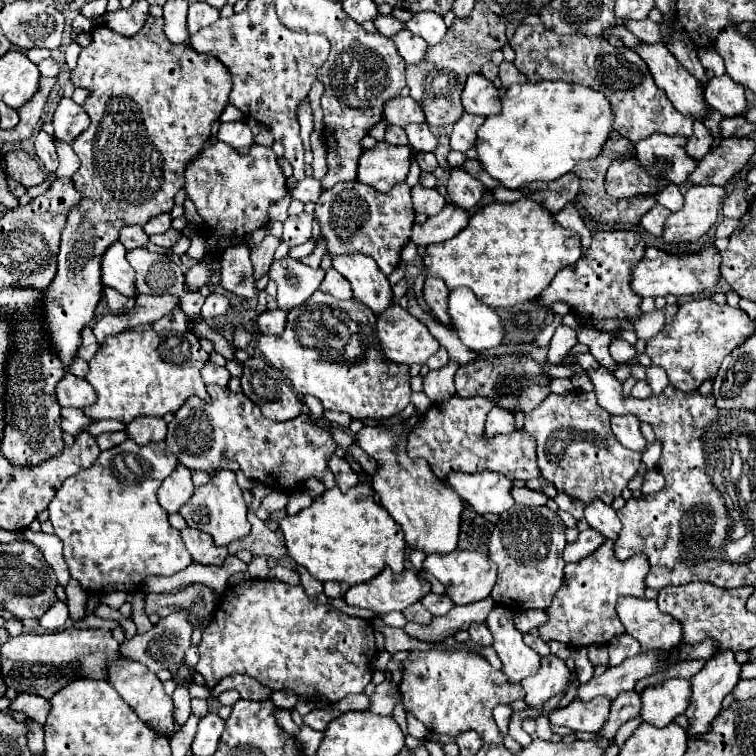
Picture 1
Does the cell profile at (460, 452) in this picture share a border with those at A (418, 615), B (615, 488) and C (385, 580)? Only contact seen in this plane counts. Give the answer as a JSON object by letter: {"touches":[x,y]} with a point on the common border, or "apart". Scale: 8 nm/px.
{"A":"apart","B":{"touches":[536,450]},"C":"apart"}

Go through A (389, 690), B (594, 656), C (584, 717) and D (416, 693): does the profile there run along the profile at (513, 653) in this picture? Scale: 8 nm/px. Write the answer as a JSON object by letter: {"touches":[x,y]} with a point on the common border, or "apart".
{"A":"apart","B":"apart","C":"apart","D":{"touches":[507,677]}}

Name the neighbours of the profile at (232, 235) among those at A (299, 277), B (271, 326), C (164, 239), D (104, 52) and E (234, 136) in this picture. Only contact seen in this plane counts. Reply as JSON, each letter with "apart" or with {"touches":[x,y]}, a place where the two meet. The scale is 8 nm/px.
{"A":"apart","B":"apart","C":"apart","D":{"touches":[185,170]},"E":{"touches":[226,143]}}

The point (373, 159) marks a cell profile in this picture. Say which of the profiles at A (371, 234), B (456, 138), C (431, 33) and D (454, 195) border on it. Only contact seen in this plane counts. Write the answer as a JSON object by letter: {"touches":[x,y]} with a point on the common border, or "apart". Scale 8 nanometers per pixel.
{"A":{"touches":[376,189]},"B":"apart","C":"apart","D":"apart"}

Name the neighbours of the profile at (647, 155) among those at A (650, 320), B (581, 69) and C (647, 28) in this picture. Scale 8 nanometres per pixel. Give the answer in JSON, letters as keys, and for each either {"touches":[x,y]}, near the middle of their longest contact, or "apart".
{"A":"apart","B":{"touches":[661,133]},"C":"apart"}

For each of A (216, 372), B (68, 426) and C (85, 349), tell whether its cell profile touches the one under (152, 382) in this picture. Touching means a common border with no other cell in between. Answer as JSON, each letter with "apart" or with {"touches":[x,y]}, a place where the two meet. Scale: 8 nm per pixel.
{"A":{"touches":[201,374]},"B":{"touches":[85,414]},"C":{"touches":[95,353]}}

